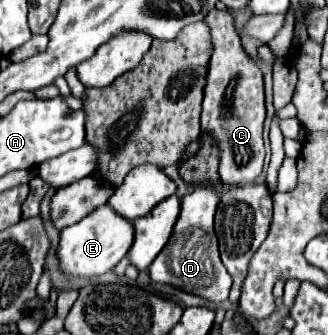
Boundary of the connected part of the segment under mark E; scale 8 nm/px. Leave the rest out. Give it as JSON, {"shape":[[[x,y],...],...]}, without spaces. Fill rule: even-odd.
{"shape":[[[102,205],[90,215],[86,215],[82,221],[62,229],[60,247],[58,247],[60,267],[64,273],[72,277],[78,277],[78,275],[94,277],[114,269],[116,263],[122,257],[126,257],[132,243],[134,243],[134,221],[124,219],[110,205]]]}

